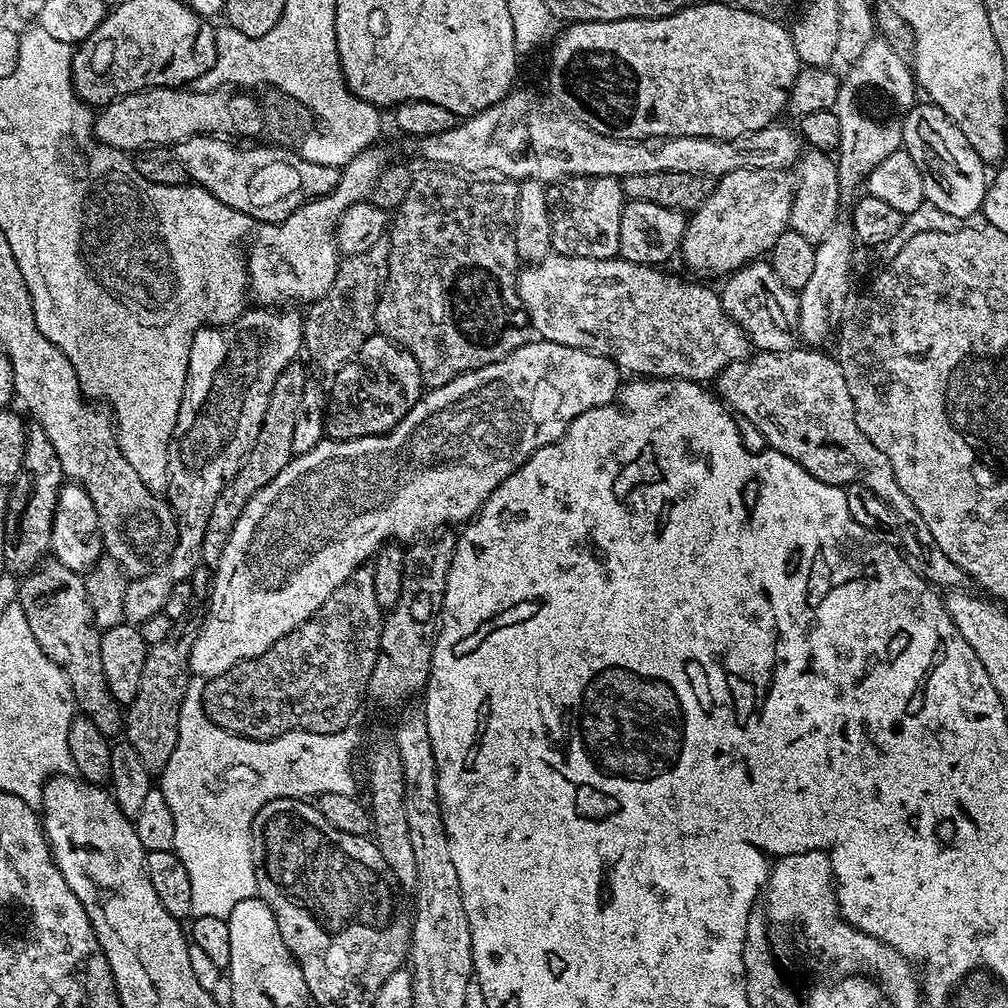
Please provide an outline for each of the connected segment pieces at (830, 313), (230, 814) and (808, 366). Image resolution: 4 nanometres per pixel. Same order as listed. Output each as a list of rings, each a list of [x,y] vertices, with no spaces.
[[[848,218],[837,219],[836,224],[816,245],[814,270],[806,286],[798,293],[798,324],[800,340],[808,346],[824,346],[828,339],[833,339],[832,323],[841,319],[840,311],[848,304],[848,295],[852,292],[852,255],[858,251],[856,235],[852,233],[852,222]]]
[[[200,678],[193,679],[188,685],[185,697],[182,698],[180,721],[178,722],[178,742],[174,747],[164,771],[158,776],[159,787],[164,790],[166,803],[170,805],[170,814],[174,814],[174,846],[172,851],[186,866],[186,874],[190,878],[190,906],[193,917],[205,916],[206,918],[228,919],[230,910],[238,906],[238,902],[246,902],[256,896],[256,875],[254,874],[254,862],[252,861],[252,849],[250,841],[252,838],[252,823],[262,810],[262,806],[271,800],[282,798],[317,798],[324,794],[346,794],[353,795],[357,790],[356,776],[352,773],[352,755],[356,752],[356,736],[352,730],[335,732],[334,734],[318,734],[317,732],[287,732],[281,736],[275,736],[273,740],[247,740],[245,736],[235,736],[232,732],[222,730],[204,713],[204,685],[205,681]]]
[[[797,346],[789,352],[781,353],[757,351],[749,355],[747,360],[730,362],[730,366],[723,368],[715,378],[714,392],[741,421],[749,420],[768,439],[767,447],[771,451],[781,452],[786,458],[798,462],[811,476],[818,478],[818,482],[837,486],[870,486],[870,490],[874,490],[874,494],[878,494],[878,498],[882,498],[882,502],[894,510],[895,539],[900,539],[898,544],[903,555],[923,580],[940,590],[960,590],[969,583],[966,573],[954,566],[946,554],[942,554],[922,514],[918,514],[906,490],[898,486],[890,458],[886,458],[886,454],[882,454],[882,450],[878,450],[878,446],[874,446],[874,442],[870,442],[870,438],[858,430],[858,418],[854,418],[854,402],[850,398],[850,390],[846,390],[846,378],[842,378],[842,366],[835,355],[827,356],[824,350],[813,350],[808,346]]]

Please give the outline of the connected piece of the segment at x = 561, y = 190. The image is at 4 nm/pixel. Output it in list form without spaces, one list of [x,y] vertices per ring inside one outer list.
[[[569,176],[555,185],[556,193],[550,196],[552,218],[552,246],[561,256],[577,256],[578,258],[598,258],[611,260],[620,251],[618,246],[618,222],[620,209],[626,201],[620,189],[620,180],[615,176]]]

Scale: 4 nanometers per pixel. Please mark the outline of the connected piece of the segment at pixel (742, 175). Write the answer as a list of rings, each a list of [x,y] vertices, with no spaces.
[[[785,169],[734,170],[719,177],[702,206],[687,217],[679,255],[696,272],[727,277],[754,260],[767,257],[774,242],[789,231],[794,180]]]

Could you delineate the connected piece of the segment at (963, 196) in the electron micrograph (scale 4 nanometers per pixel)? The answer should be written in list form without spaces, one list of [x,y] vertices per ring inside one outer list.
[[[917,102],[904,119],[903,151],[914,158],[924,183],[924,199],[947,214],[967,221],[979,213],[984,206],[984,195],[988,193],[989,173],[984,161],[974,154],[970,142],[962,138],[962,130],[950,122],[937,104]]]

